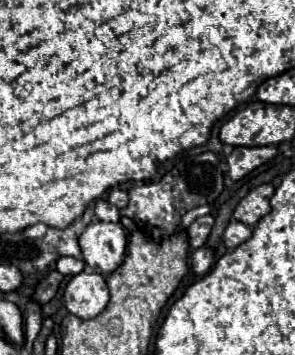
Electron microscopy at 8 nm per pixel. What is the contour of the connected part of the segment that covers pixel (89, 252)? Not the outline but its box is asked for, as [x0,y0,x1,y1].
[80,222,126,274]

